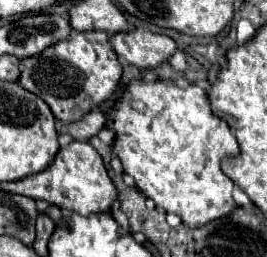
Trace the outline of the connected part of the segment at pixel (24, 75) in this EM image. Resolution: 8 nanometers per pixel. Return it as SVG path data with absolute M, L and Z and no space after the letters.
M75 32L69 40L49 46L43 54L21 60L19 84L43 98L59 122L73 124L105 100L113 98L121 76L123 66L105 32Z

